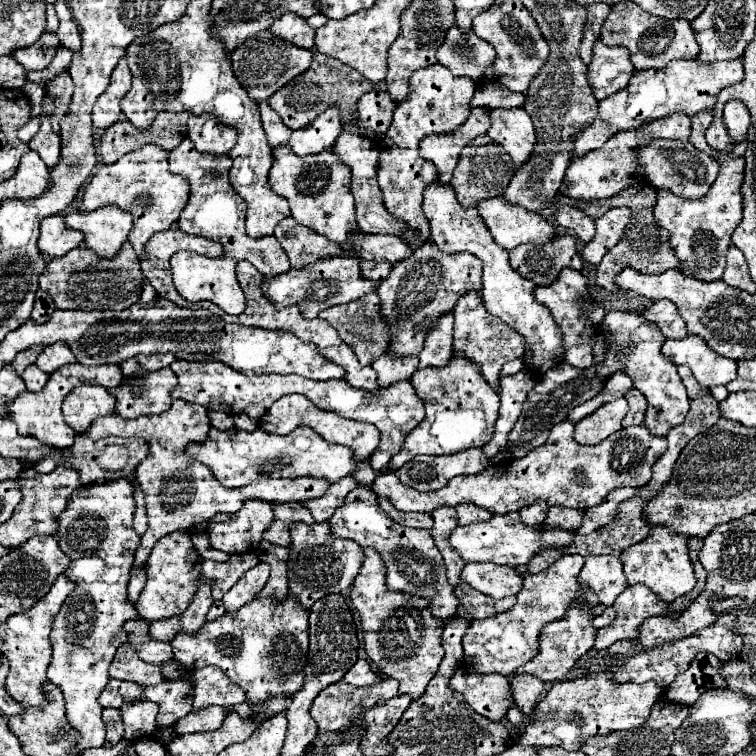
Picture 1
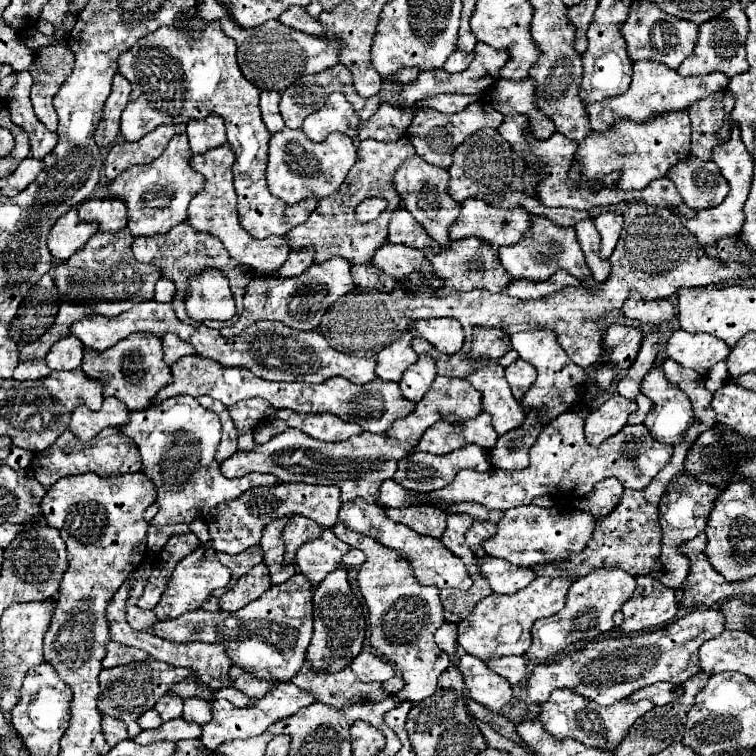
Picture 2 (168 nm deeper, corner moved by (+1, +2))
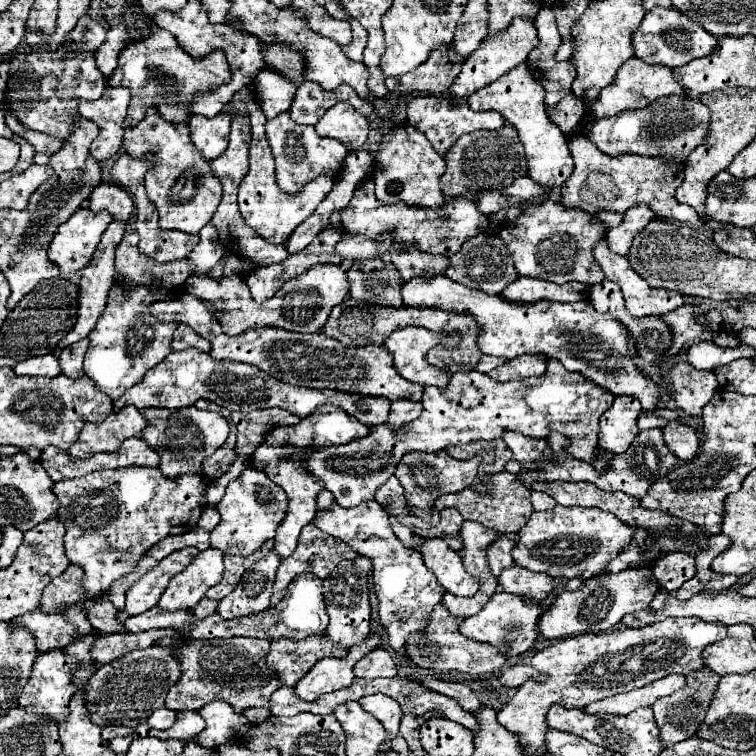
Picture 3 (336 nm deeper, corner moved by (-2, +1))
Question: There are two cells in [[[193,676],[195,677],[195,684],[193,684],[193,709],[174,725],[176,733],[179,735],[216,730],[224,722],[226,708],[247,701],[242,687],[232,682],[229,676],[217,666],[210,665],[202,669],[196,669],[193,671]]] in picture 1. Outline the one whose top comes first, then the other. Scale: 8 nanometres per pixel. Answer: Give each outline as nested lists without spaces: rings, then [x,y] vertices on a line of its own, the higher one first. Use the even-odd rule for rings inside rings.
[[[206,666],[193,671],[193,710],[218,705],[229,708],[247,701],[240,685],[232,682],[229,676],[217,666]]]
[[[218,705],[207,706],[201,710],[191,709],[174,727],[179,735],[216,730],[222,726],[225,715],[225,708]]]

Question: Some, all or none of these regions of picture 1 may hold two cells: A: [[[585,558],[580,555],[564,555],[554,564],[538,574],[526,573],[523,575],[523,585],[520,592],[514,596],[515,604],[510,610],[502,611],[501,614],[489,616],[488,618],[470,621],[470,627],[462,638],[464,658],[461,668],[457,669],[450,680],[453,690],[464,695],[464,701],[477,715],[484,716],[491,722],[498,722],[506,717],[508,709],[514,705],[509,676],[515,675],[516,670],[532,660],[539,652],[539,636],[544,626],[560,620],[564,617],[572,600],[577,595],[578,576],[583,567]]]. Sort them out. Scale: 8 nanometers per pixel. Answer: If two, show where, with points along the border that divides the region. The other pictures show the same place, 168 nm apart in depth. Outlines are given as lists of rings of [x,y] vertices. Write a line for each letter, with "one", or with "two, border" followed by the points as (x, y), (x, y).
A: two, border (461, 668), (479, 673), (495, 672), (508, 677)

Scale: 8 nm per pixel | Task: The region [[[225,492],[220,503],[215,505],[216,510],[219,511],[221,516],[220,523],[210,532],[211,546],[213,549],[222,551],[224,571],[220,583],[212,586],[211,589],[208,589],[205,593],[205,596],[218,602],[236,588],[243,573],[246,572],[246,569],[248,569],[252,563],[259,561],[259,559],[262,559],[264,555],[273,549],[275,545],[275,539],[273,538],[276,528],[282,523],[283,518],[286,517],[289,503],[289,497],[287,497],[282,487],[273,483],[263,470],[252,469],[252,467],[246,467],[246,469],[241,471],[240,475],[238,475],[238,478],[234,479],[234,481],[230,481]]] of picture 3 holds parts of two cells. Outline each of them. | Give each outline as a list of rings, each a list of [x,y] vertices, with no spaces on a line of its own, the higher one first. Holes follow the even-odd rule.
[[[246,467],[238,478],[230,481],[225,492],[220,503],[215,505],[221,520],[210,532],[211,546],[222,554],[247,557],[267,539],[274,538],[276,528],[287,515],[289,497],[263,470],[252,467]]]
[[[272,538],[267,539],[259,549],[247,557],[223,554],[224,571],[222,579],[220,583],[212,586],[211,589],[208,589],[205,596],[220,602],[220,599],[226,597],[226,595],[236,588],[236,585],[240,582],[243,573],[246,572],[246,569],[248,569],[252,563],[259,561],[259,559],[262,559],[264,555],[268,554],[271,549],[273,549],[274,545],[275,539]]]

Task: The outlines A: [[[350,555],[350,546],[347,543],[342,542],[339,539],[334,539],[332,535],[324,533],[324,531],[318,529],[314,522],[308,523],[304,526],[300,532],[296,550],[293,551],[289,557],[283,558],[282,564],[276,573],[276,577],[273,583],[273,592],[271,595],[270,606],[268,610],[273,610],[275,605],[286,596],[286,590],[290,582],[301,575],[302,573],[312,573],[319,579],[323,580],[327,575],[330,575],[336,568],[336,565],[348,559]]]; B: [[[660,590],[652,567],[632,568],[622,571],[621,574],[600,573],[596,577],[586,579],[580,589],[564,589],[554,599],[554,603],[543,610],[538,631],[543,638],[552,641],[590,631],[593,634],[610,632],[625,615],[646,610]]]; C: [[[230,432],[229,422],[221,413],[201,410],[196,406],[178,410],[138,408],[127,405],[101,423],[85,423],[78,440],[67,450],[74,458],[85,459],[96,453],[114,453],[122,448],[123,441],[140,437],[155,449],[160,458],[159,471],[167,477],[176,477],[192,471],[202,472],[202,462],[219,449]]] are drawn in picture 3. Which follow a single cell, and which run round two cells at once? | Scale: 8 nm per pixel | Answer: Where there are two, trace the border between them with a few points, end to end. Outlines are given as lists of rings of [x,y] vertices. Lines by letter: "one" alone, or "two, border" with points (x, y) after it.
A: one
B: one
C: two, border (140, 410), (139, 412), (146, 420), (146, 425), (142, 429), (140, 436)

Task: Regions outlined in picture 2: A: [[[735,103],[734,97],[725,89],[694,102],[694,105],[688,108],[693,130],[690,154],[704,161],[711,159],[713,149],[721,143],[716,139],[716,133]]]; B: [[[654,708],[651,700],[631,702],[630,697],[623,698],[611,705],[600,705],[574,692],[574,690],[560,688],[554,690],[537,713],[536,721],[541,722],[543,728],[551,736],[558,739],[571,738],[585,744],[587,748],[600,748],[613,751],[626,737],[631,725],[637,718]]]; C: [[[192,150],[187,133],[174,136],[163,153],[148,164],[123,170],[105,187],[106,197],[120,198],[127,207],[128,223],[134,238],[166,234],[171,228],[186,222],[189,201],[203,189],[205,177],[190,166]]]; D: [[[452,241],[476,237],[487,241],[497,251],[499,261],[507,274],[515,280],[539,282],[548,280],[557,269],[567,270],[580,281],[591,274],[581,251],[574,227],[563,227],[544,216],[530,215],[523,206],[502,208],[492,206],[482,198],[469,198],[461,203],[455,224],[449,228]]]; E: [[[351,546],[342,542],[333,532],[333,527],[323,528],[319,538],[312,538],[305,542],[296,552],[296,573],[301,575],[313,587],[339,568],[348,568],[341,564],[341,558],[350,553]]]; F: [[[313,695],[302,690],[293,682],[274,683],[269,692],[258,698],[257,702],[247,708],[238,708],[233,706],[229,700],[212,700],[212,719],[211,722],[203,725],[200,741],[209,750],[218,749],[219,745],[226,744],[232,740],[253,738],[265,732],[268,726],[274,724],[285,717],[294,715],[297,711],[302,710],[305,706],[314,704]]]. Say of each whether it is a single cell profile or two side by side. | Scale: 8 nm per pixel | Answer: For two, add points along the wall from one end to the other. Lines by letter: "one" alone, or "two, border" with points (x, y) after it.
A: one
B: one
C: one
D: two, border (530, 215), (530, 228), (523, 237), (511, 245), (503, 245), (496, 249)
E: one
F: one

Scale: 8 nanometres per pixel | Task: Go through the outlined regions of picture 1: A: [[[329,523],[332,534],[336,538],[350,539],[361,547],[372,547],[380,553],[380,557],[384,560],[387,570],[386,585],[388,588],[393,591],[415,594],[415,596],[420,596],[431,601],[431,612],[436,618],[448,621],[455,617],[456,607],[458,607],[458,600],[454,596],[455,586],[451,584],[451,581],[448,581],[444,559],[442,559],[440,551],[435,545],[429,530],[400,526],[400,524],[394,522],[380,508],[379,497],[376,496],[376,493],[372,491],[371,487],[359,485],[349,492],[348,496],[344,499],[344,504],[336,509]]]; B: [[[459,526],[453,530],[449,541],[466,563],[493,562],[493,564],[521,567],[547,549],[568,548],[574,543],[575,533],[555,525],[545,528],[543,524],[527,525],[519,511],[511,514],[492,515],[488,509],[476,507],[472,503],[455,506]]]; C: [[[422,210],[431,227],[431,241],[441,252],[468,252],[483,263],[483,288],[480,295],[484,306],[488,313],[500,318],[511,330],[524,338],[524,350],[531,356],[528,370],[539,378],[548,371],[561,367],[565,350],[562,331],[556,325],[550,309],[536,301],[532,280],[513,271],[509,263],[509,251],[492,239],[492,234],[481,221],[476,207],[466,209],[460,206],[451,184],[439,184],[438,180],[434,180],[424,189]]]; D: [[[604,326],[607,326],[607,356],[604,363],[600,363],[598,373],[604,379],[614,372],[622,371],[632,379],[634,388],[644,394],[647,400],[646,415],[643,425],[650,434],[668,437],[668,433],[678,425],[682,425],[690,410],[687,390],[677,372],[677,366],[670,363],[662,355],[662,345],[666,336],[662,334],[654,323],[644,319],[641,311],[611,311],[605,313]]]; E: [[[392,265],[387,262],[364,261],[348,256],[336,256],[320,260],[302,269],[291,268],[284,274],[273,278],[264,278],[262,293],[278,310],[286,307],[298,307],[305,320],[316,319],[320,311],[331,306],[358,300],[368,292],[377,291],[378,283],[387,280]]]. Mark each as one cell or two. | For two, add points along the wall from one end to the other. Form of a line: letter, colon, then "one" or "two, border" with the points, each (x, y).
A: one
B: two, border (493, 515), (489, 520), (483, 522), (473, 522), (459, 526)
C: one
D: one
E: two, border (361, 260), (359, 262), (359, 272), (366, 279), (370, 279), (377, 284)

